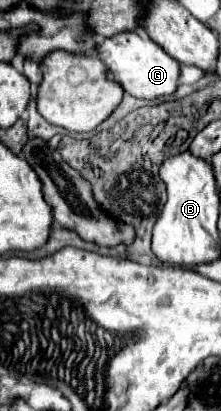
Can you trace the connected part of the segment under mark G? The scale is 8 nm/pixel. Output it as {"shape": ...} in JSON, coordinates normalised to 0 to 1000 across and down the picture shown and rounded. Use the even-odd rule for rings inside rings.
{"shape":[[[557,78],[502,92],[475,92],[439,112],[448,141],[493,165],[493,190],[548,200],[575,229],[647,243],[747,243],[801,224],[819,165],[810,151],[783,146],[729,112],[710,112],[647,78]]]}

